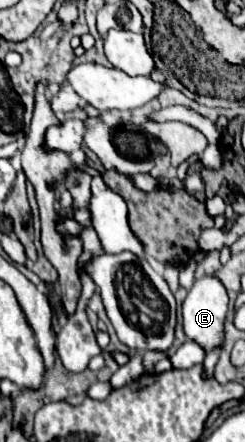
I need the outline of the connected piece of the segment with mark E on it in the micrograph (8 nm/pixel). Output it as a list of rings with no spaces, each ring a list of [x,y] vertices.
[[[205,275],[195,281],[187,299],[183,301],[183,329],[189,341],[195,341],[203,351],[223,347],[225,341],[225,315],[227,315],[227,291],[219,279]]]

